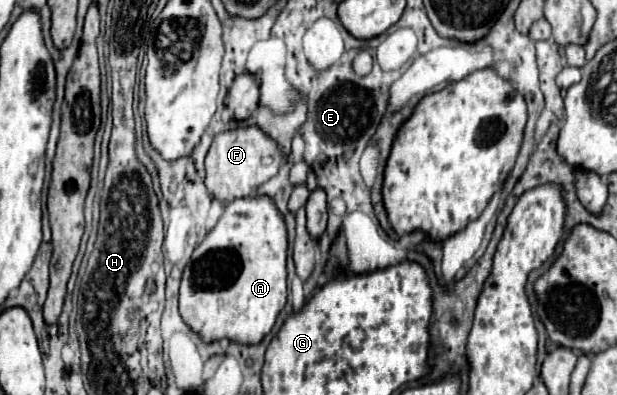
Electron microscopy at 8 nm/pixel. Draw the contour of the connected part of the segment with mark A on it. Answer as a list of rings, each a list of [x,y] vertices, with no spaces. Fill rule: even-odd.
[[[267,197],[231,201],[213,231],[193,251],[191,263],[183,271],[179,289],[179,313],[183,323],[205,343],[231,339],[241,345],[257,345],[273,329],[277,315],[287,303],[287,229]]]

